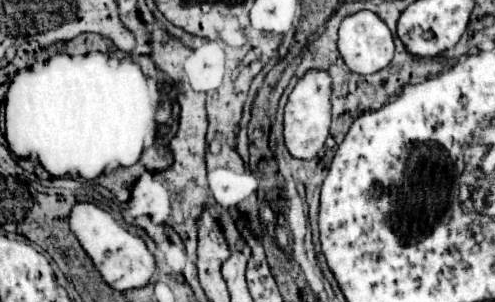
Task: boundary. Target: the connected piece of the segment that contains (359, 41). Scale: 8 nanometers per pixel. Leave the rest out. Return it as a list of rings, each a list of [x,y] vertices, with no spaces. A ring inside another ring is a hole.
[[[359,11],[341,23],[337,47],[339,47],[339,53],[341,53],[343,61],[347,63],[347,67],[359,75],[371,75],[379,69],[387,67],[391,63],[393,51],[395,51],[389,27],[383,23],[381,17],[377,17],[371,11]]]

